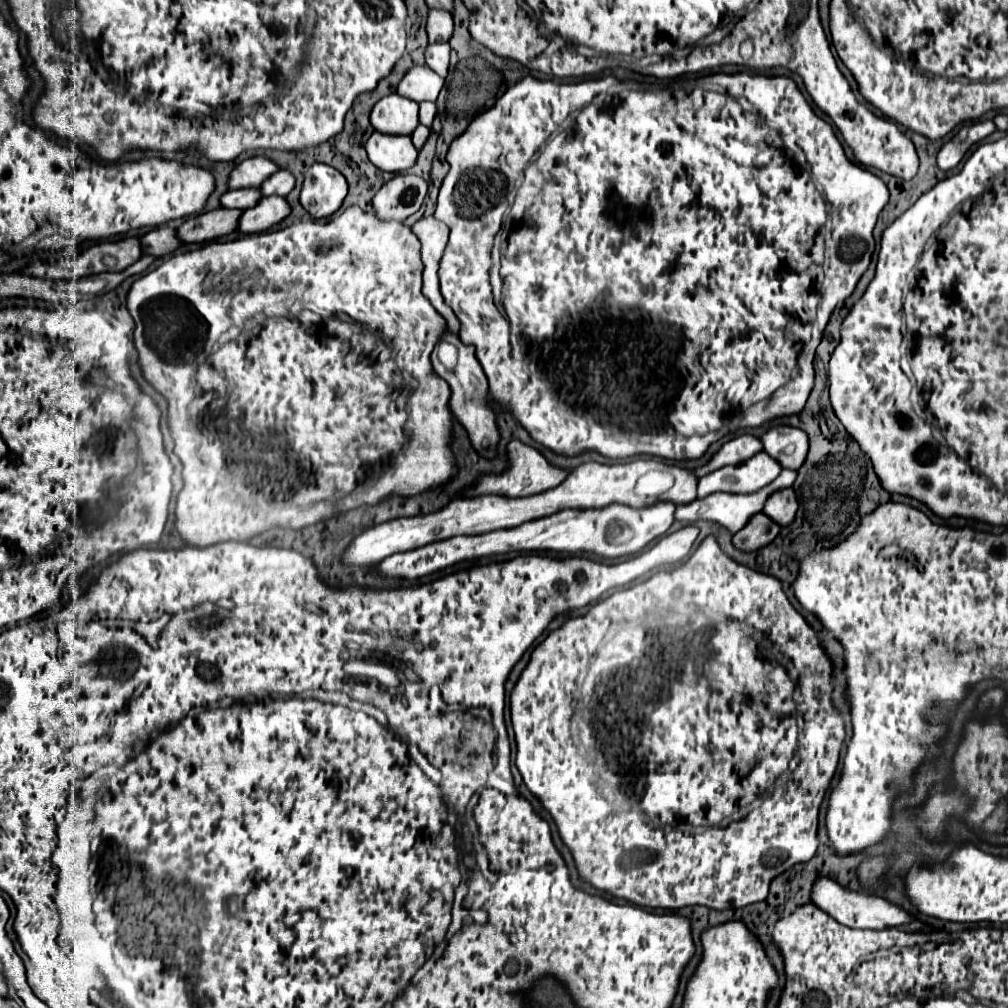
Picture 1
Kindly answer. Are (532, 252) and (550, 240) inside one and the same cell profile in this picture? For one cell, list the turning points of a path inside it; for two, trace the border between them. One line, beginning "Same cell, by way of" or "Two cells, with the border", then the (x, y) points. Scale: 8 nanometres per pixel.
Same cell, by way of (541, 245)

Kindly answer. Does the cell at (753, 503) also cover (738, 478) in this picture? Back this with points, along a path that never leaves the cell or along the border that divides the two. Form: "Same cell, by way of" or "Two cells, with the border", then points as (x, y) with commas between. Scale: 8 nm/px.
Two cells, with the border (696, 498), (704, 499), (718, 492), (725, 492), (726, 494), (755, 493), (755, 491), (760, 491), (769, 483), (772, 483), (779, 476), (782, 468)

